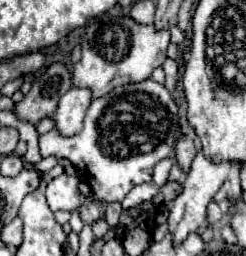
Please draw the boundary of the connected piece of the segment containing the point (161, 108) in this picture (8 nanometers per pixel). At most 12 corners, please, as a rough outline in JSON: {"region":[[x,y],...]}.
{"region":[[151,78],[91,102],[71,138],[39,136],[95,198],[151,182],[177,104]]}

